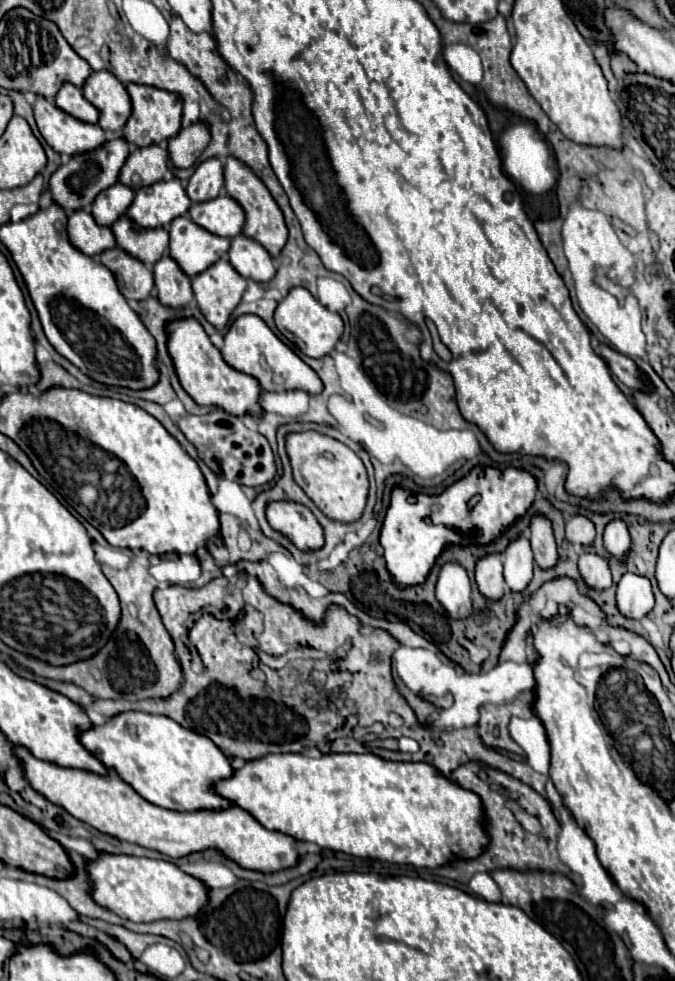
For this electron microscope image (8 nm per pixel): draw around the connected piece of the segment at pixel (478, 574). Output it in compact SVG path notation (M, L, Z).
M489 552L475 562L475 580L483 596L487 596L489 600L499 600L499 596L503 596L505 582L503 582L503 564L499 554Z

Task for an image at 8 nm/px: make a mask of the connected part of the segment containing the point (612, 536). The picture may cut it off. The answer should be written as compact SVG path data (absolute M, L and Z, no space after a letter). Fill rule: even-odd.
M611 520L611 522L605 526L603 540L605 540L607 552L611 552L611 554L617 556L619 560L623 560L623 556L629 552L629 546L631 546L627 522L625 522L625 520Z

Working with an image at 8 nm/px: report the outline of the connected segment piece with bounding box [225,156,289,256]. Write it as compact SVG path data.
M227 156L227 160L225 160L225 188L227 188L227 194L231 198L235 198L245 210L245 216L247 216L245 236L257 240L271 256L277 256L281 252L281 248L285 246L289 232L287 232L287 226L285 226L283 212L277 206L277 202L273 200L267 186L259 180L259 176L255 176L255 172L247 164L243 164L235 156Z

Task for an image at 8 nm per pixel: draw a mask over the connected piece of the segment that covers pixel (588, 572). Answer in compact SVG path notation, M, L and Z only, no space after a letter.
M581 554L579 556L579 570L581 576L585 578L585 582L591 588L609 588L611 586L611 570L609 570L609 562L599 556L599 554Z

